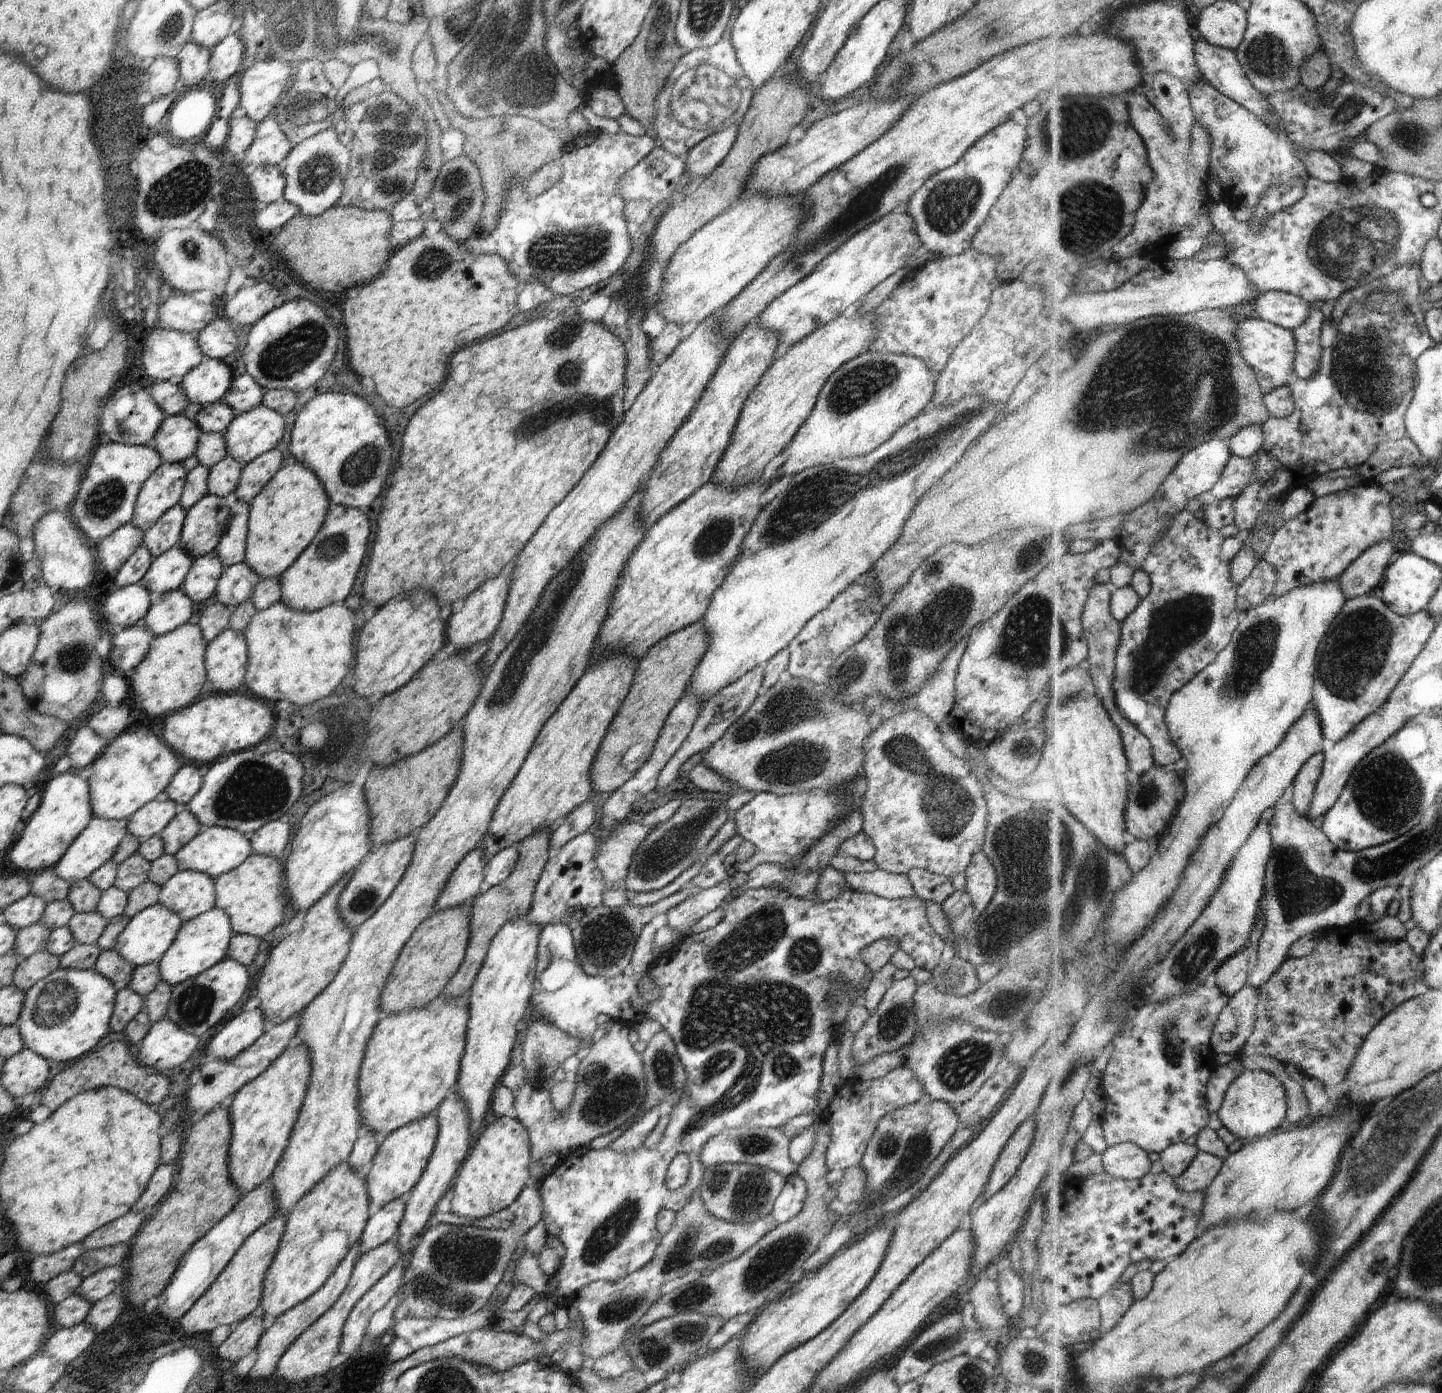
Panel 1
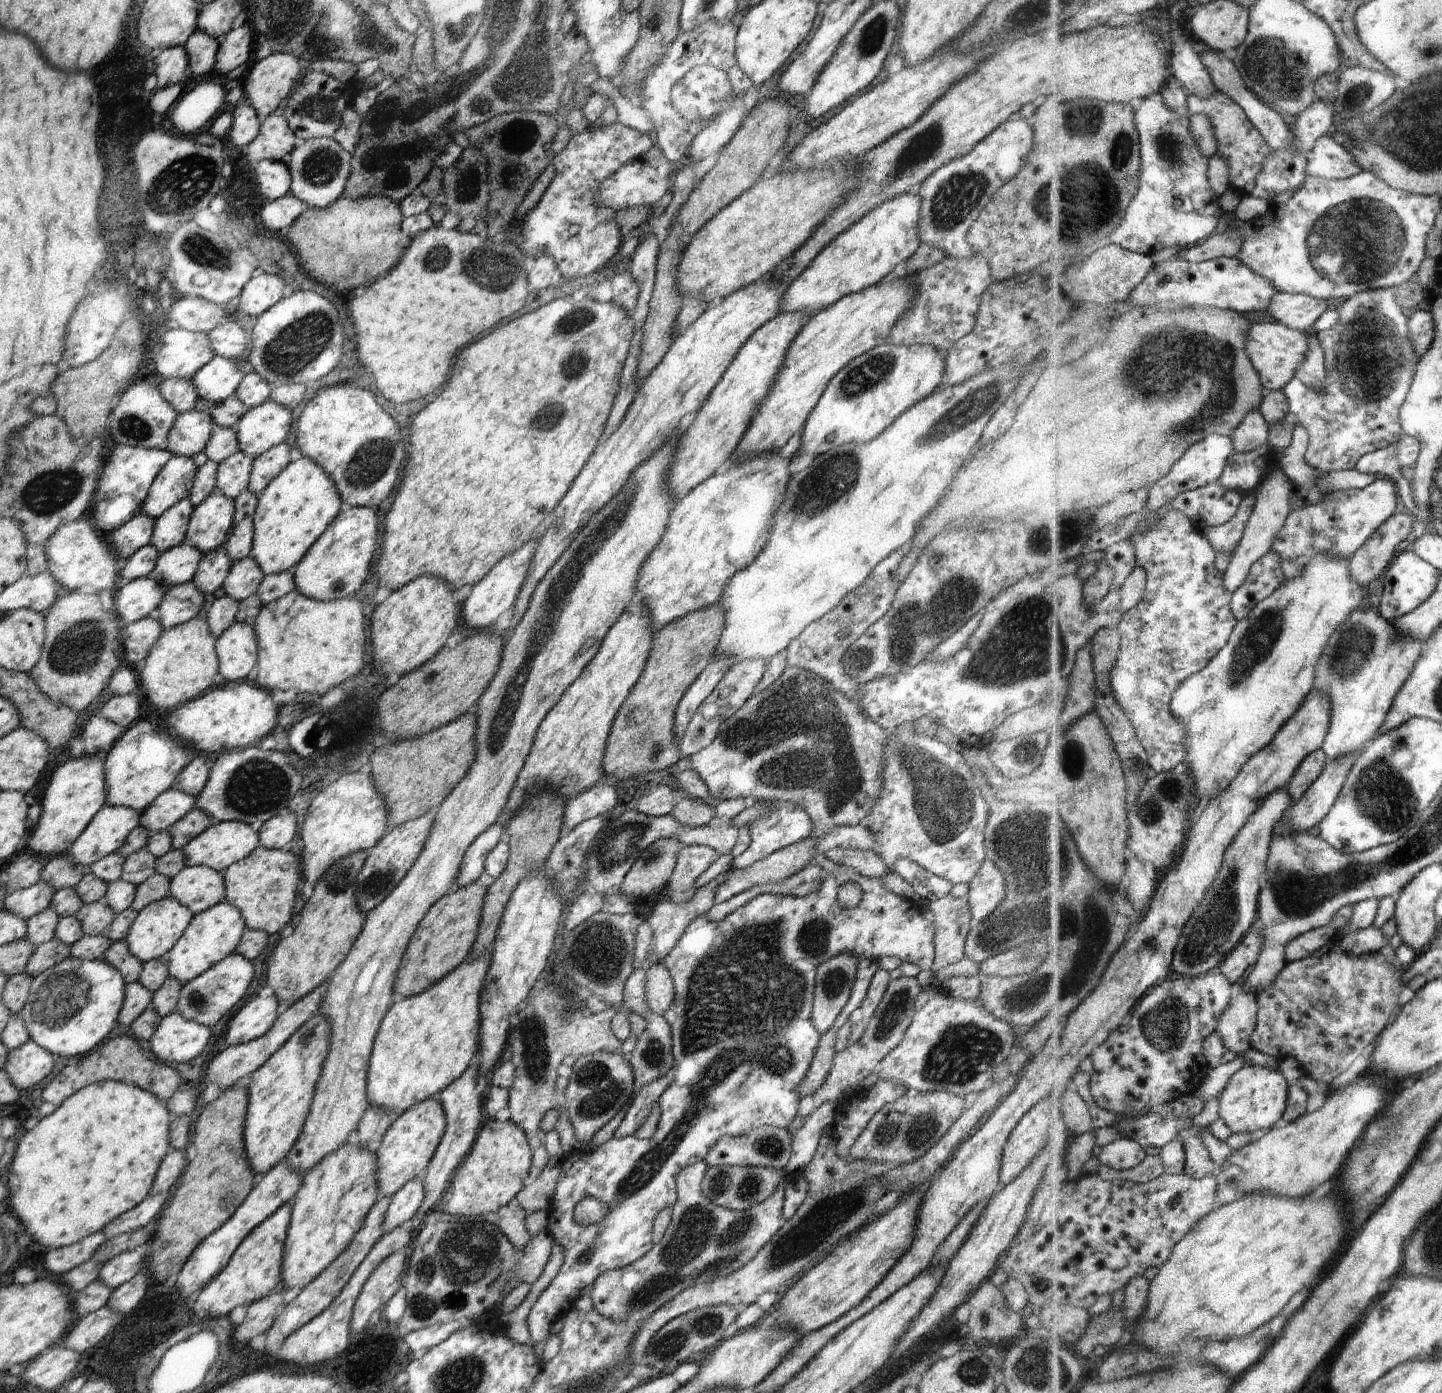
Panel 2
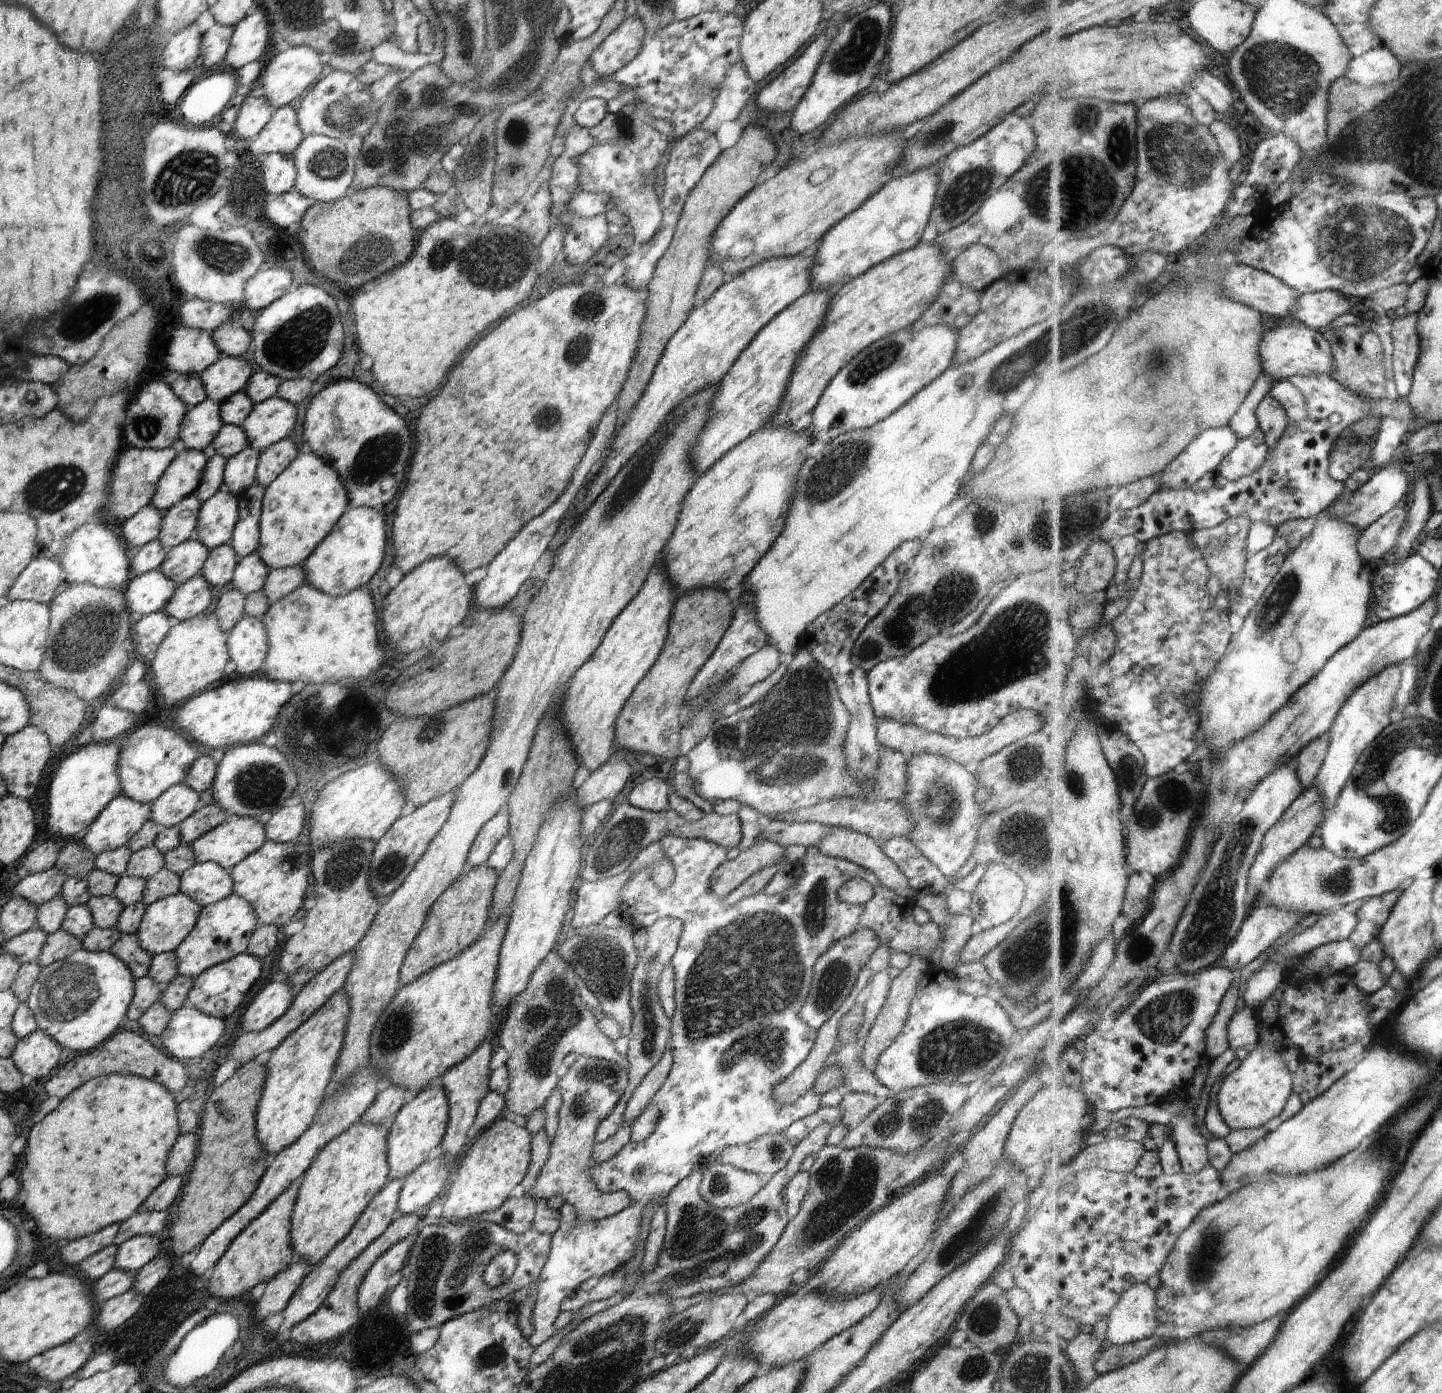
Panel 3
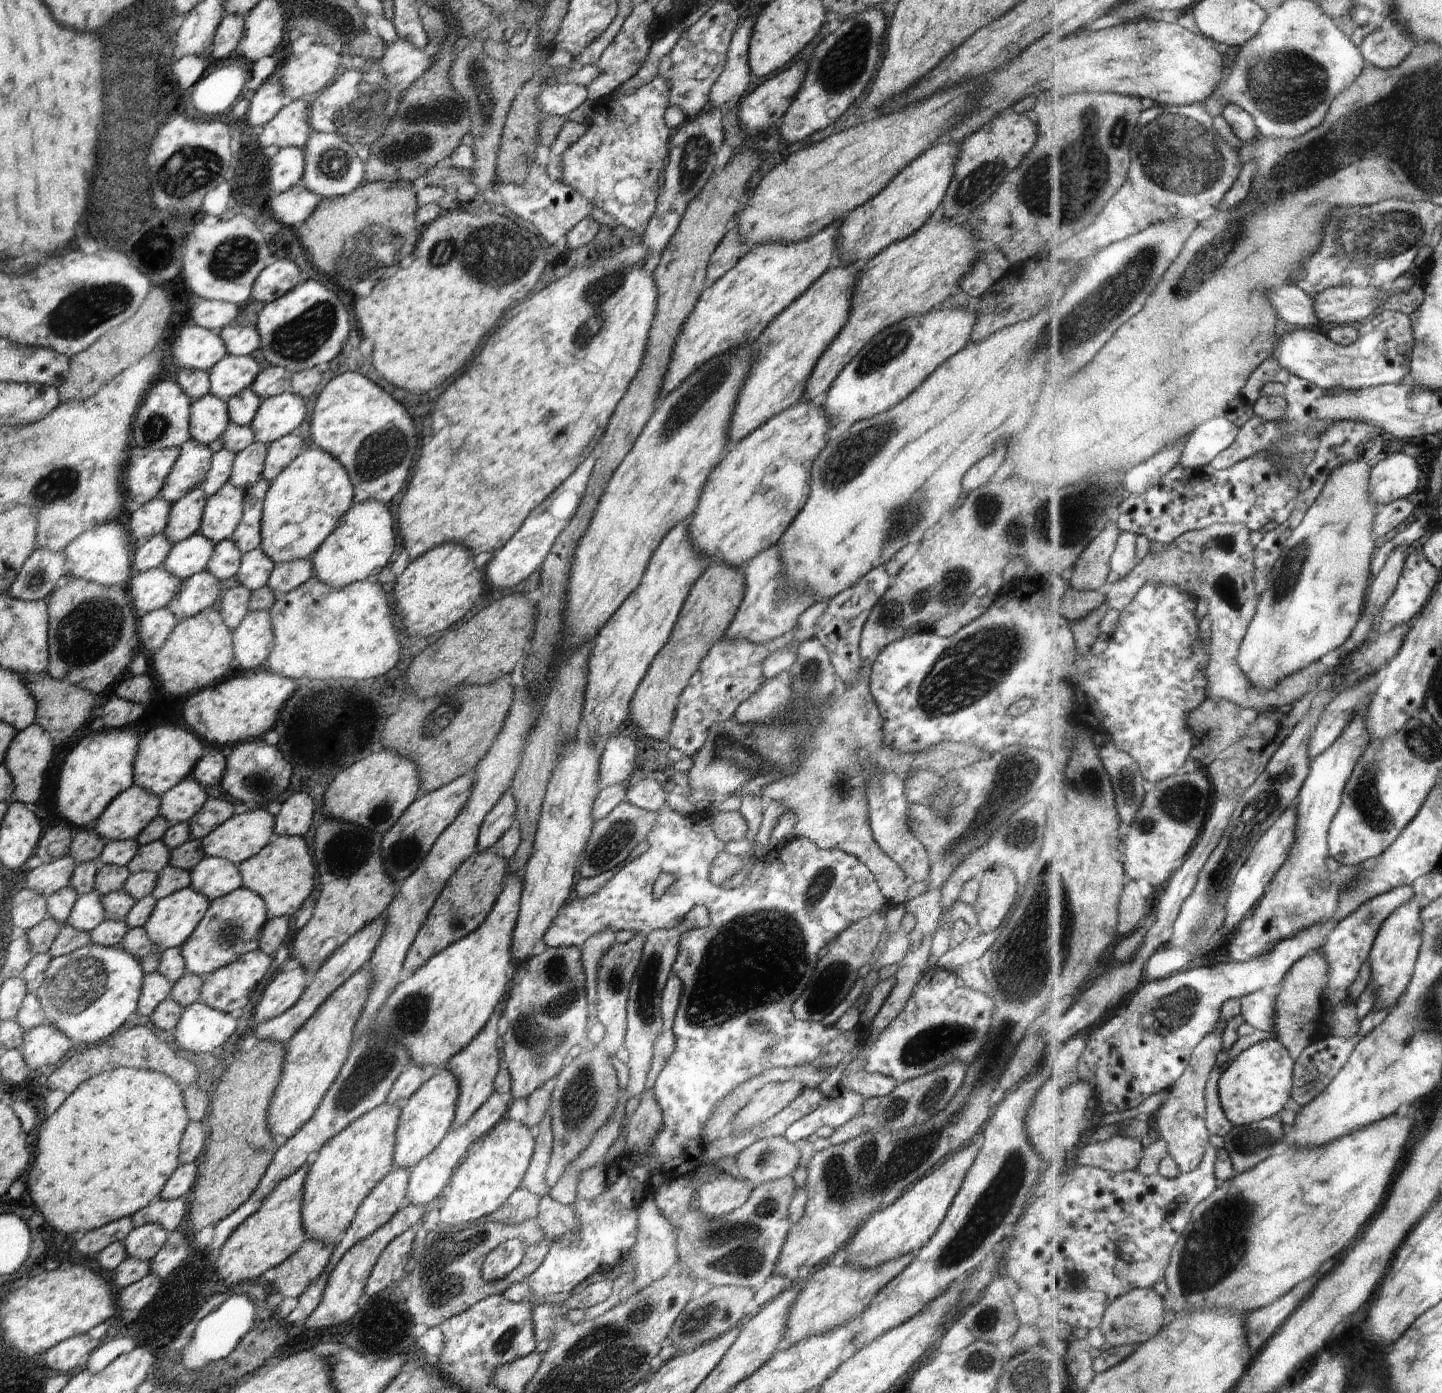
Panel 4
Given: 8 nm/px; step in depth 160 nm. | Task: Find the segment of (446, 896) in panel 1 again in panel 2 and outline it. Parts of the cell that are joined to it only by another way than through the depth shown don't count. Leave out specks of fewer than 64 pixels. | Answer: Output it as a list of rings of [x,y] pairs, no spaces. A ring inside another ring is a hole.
[[[502,822],[492,825],[468,847],[459,866],[455,889],[464,888],[480,878],[481,872],[485,871],[486,857],[500,843],[502,827]]]

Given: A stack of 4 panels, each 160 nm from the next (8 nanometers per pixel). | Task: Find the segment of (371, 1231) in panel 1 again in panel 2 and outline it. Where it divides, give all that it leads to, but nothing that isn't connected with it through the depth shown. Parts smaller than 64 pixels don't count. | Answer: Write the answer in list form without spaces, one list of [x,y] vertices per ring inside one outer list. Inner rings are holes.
[[[420,1177],[407,1182],[396,1194],[393,1194],[390,1206],[383,1218],[384,1233],[406,1226],[420,1208],[424,1197],[423,1179]]]

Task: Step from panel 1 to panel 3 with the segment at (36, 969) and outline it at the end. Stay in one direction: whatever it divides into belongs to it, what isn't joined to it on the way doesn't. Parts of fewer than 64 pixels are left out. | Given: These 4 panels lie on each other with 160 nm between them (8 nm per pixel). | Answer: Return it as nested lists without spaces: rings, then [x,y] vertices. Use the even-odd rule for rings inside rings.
[[[60,928],[47,936],[38,955],[37,963],[44,968],[46,965],[62,960],[80,949],[82,949],[81,939]]]

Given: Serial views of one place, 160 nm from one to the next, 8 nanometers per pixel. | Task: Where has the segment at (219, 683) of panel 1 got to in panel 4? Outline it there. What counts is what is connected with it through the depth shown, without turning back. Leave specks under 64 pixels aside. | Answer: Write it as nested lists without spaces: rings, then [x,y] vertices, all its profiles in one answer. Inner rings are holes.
[[[249,612],[233,630],[232,642],[236,668],[256,670],[264,667],[274,644],[268,612]]]

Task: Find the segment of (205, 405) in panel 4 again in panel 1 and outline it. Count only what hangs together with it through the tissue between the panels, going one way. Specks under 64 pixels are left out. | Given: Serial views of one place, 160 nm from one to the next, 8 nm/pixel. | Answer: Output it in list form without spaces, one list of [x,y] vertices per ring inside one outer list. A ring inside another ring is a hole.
[[[179,415],[166,416],[154,434],[151,446],[163,463],[181,463],[196,450],[198,438],[203,432],[195,420]]]

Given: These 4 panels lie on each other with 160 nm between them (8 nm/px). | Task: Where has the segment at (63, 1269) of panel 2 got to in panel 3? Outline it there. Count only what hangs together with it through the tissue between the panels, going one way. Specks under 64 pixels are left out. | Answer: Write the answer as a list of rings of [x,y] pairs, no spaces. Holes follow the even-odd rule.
[[[119,1224],[103,1228],[98,1232],[89,1234],[88,1236],[68,1241],[66,1246],[60,1250],[62,1262],[66,1262],[68,1266],[76,1266],[89,1256],[104,1250],[107,1246],[113,1244],[116,1233],[119,1231]]]

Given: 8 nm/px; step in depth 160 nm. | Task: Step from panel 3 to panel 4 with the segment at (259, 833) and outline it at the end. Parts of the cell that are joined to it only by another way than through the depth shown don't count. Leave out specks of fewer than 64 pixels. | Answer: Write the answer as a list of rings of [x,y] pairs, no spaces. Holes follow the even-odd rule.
[[[263,809],[234,815],[201,839],[201,847],[206,857],[222,857],[232,864],[239,865],[251,856],[256,856],[256,853],[260,852],[265,844],[268,844],[274,833],[274,825],[275,816]]]

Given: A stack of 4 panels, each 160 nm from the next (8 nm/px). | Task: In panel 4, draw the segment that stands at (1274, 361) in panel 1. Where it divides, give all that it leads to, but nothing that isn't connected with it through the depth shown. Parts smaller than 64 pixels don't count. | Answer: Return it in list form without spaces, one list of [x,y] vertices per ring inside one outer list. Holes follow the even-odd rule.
[[[1385,309],[1374,320],[1362,322],[1359,327],[1362,336],[1350,346],[1333,341],[1326,329],[1298,328],[1286,334],[1275,356],[1292,374],[1325,389],[1344,387],[1357,391],[1378,385],[1401,384],[1410,378],[1411,354],[1416,344],[1415,324],[1411,315]]]

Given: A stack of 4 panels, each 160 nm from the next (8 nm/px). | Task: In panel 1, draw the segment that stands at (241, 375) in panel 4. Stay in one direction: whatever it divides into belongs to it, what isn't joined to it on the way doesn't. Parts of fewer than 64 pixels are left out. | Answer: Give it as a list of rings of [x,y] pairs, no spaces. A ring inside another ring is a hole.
[[[204,359],[196,368],[189,370],[178,385],[182,387],[189,402],[203,407],[222,400],[235,377],[222,360]]]

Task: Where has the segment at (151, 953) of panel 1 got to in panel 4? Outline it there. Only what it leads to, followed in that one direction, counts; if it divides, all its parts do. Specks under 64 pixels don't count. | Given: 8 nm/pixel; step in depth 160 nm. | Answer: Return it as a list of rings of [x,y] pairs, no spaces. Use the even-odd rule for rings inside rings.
[[[190,887],[183,888],[156,901],[143,929],[161,952],[180,947],[194,932],[208,907],[208,899]]]

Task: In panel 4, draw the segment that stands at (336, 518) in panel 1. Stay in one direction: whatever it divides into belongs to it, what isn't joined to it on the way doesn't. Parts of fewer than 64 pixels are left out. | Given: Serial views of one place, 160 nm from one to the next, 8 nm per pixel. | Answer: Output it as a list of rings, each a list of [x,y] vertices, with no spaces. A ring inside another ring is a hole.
[[[364,501],[352,505],[340,517],[336,528],[308,559],[312,563],[312,577],[329,587],[341,589],[355,582],[375,579],[394,554],[394,520],[388,505],[380,501]]]

